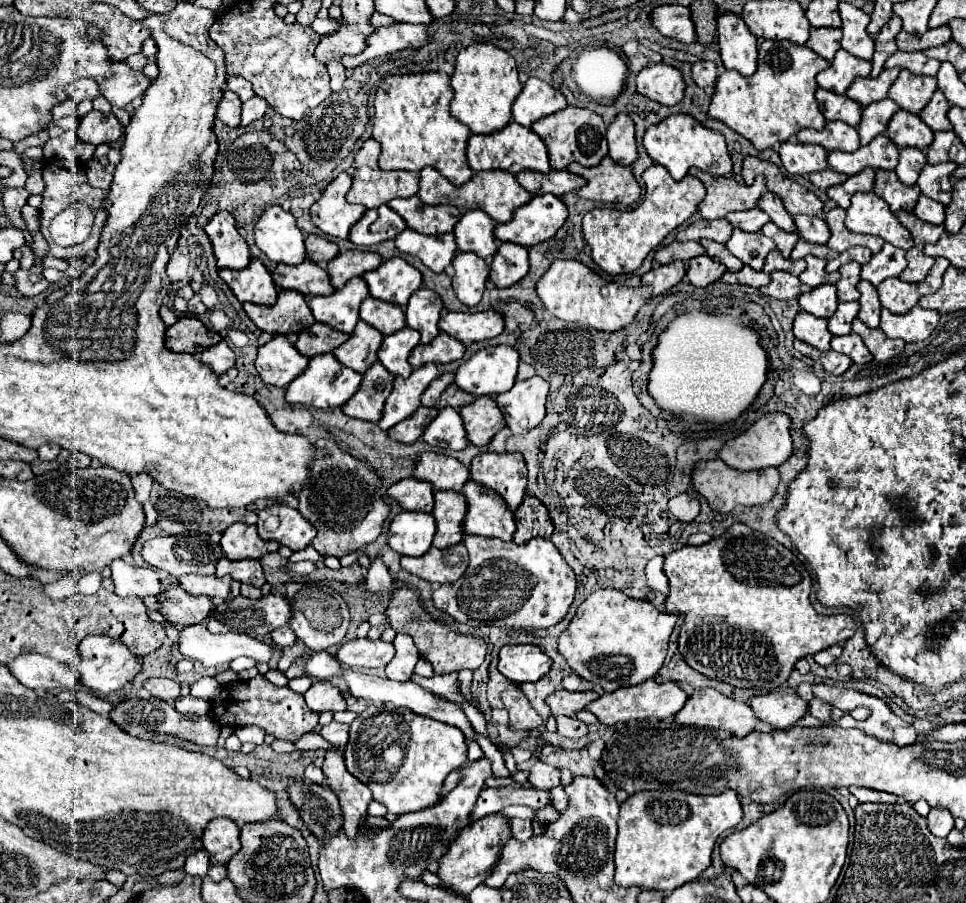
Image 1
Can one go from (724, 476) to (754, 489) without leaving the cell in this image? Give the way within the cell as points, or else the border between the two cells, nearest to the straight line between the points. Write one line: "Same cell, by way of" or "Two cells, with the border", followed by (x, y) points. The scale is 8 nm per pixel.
Same cell, by way of (739, 483)

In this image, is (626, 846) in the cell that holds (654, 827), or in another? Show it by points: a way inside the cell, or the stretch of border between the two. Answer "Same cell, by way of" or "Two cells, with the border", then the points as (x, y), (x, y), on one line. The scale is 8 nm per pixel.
Same cell, by way of (641, 836)

